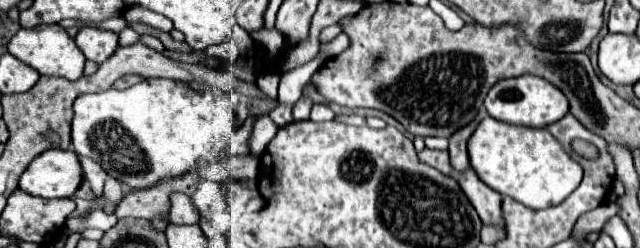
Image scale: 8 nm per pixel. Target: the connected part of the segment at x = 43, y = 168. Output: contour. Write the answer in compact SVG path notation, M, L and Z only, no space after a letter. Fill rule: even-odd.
M49 149L35 157L19 179L19 189L43 199L73 197L83 181L83 169L73 151Z

